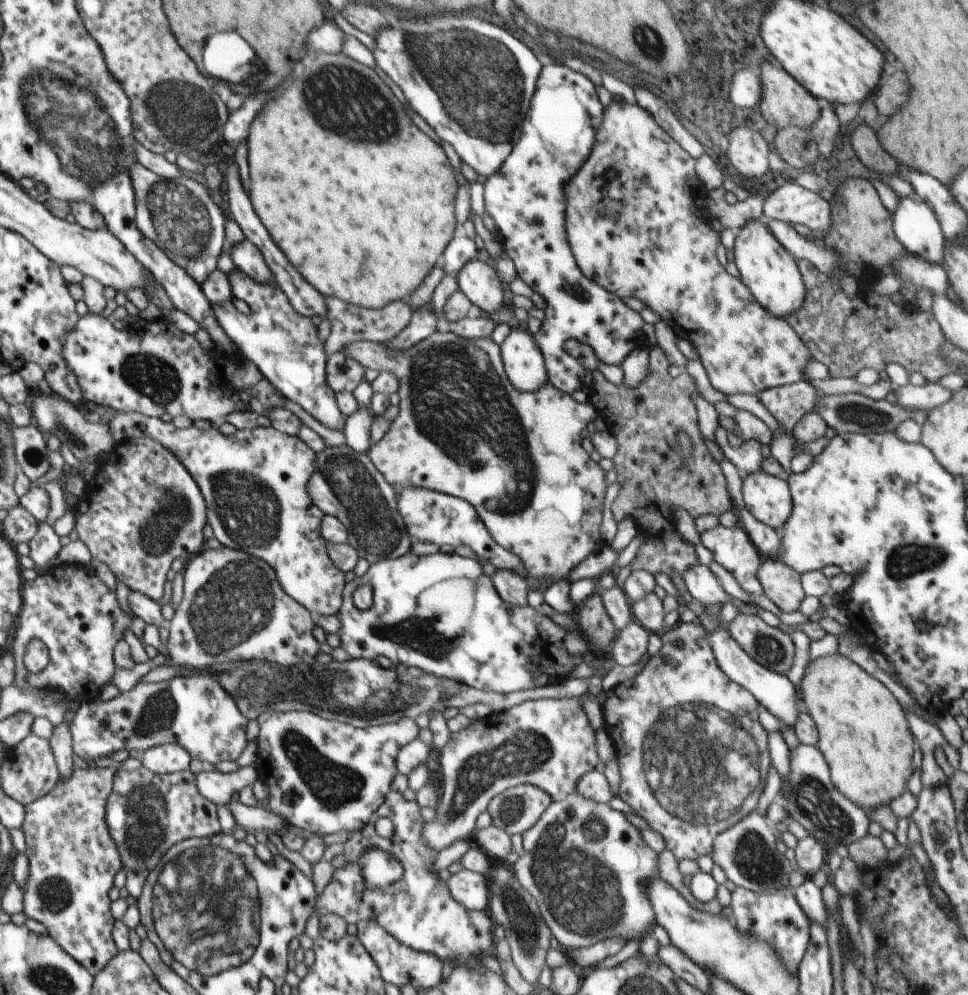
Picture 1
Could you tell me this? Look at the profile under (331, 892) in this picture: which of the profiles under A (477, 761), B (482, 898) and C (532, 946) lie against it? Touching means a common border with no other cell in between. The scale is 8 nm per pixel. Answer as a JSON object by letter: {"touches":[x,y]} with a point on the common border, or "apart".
{"A":{"touches":[425,840]},"B":{"touches":[461,903]},"C":{"touches":[490,918]}}

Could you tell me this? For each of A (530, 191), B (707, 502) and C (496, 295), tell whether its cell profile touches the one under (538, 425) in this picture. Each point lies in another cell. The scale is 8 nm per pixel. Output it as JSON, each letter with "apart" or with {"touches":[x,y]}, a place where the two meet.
{"A":{"touches":[559,389]},"B":{"touches":[593,406]},"C":"apart"}

